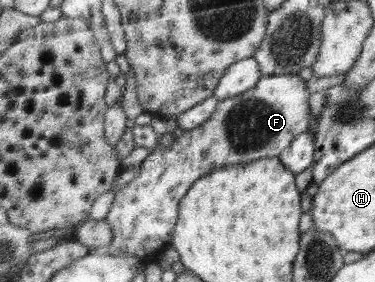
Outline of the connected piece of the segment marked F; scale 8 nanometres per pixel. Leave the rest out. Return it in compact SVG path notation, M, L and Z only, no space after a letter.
M299 74L262 76L252 89L236 97L219 101L214 113L203 125L184 131L171 146L156 146L142 161L142 169L138 175L115 193L111 208L103 219L111 225L113 238L103 250L115 256L135 255L146 264L161 261L163 250L171 246L171 234L179 216L180 200L190 186L203 175L208 175L222 166L248 164L260 159L279 157L284 148L287 148L299 133L308 130L308 126L313 123L309 119L308 124L310 97L307 83Z

